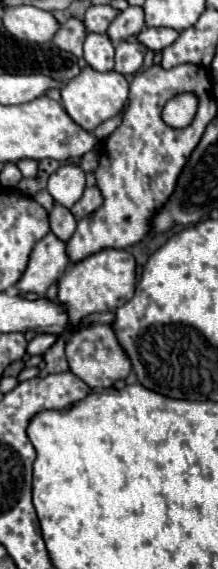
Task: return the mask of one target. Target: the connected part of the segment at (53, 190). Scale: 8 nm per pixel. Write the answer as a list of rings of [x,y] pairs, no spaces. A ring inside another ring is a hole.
[[[68,164],[68,166],[60,166],[54,174],[48,176],[46,190],[52,194],[52,198],[58,204],[72,208],[82,198],[84,184],[86,184],[84,170],[80,166]]]

